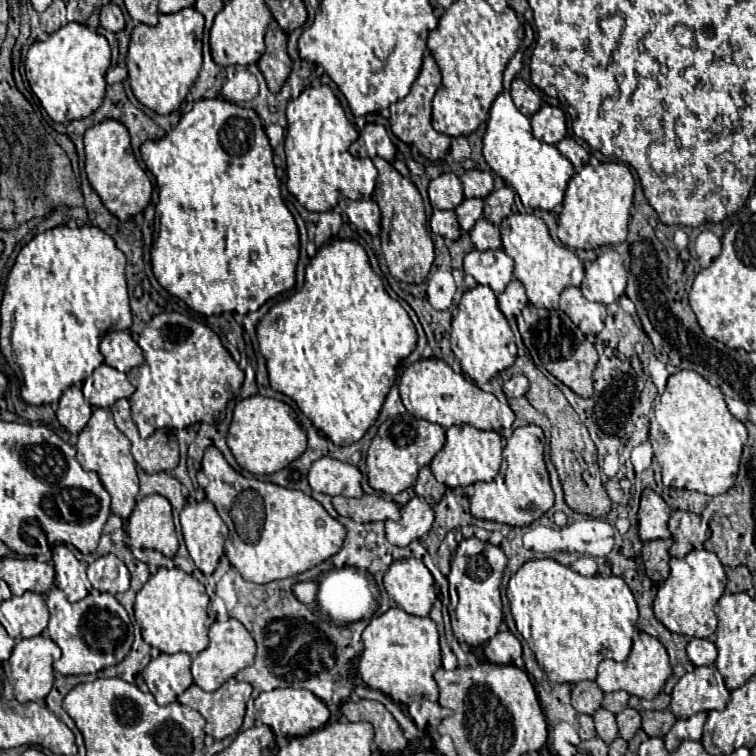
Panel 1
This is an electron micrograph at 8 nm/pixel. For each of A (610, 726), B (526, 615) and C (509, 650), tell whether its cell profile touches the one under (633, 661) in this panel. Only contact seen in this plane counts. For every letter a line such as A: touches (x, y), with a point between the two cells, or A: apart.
A: apart
B: touches (615, 660)
C: apart

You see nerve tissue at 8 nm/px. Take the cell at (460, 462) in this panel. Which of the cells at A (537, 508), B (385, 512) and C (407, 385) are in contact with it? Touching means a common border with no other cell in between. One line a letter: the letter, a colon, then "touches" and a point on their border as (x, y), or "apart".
A: touches (498, 469)
B: apart
C: touches (474, 426)

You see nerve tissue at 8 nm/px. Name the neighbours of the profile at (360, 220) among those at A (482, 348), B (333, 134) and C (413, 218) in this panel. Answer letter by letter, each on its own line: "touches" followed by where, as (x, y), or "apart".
A: apart
B: touches (354, 200)
C: touches (380, 215)

